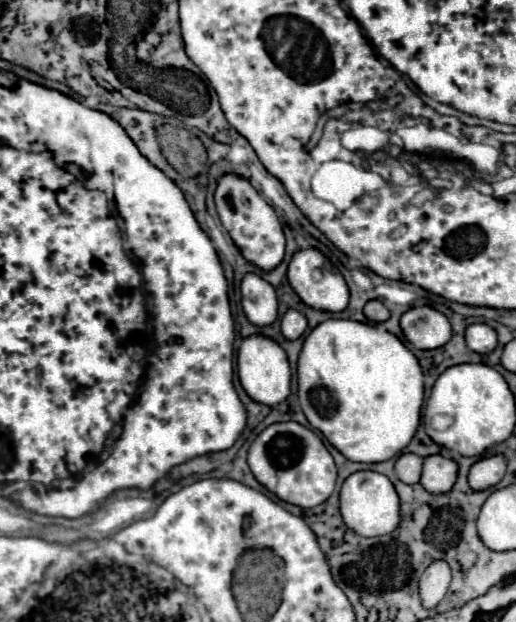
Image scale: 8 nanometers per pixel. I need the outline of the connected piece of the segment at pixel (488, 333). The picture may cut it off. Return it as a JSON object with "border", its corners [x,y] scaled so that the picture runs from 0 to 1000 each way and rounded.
{"border":[[[919,519],[919,523],[907,523],[903,529],[903,555],[922,564],[922,568],[950,568],[961,555],[965,555],[965,545],[961,545],[961,532],[942,523],[942,519]]]}

